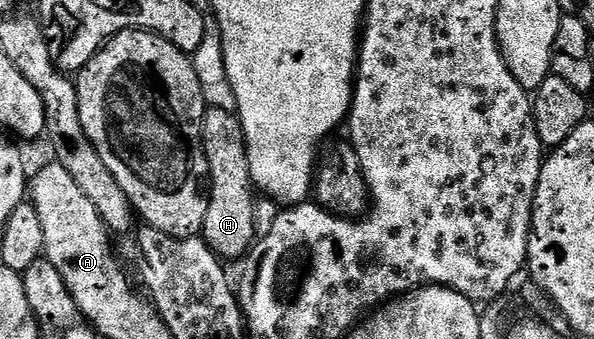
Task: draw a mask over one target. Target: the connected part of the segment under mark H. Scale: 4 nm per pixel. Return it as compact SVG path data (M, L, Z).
M208 108L204 113L204 153L208 159L210 169L210 195L208 198L208 209L206 210L206 222L202 239L206 241L209 248L223 261L240 260L251 253L258 237L254 226L254 210L256 209L257 197L252 196L254 185L250 174L250 162L246 150L246 138L240 125L240 118L235 112L227 112L221 108Z

